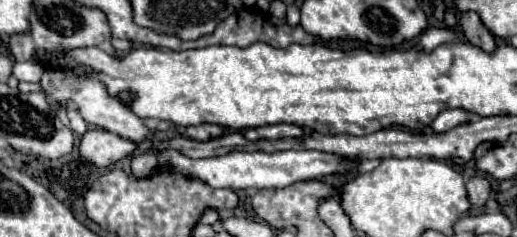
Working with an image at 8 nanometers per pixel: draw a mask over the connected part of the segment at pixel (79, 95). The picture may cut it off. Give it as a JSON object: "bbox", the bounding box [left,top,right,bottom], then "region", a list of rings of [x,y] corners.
{"bbox":[41,70,151,142],"region":[[[45,70],[41,76],[41,90],[47,96],[47,102],[55,108],[55,110],[67,110],[67,102],[75,102],[79,108],[79,114],[83,116],[83,120],[87,124],[95,124],[107,132],[119,134],[131,142],[141,142],[145,138],[151,136],[149,128],[145,126],[145,122],[135,116],[129,108],[127,108],[127,100],[131,100],[131,94],[121,94],[121,100],[111,98],[105,90],[105,86],[95,80],[95,78],[81,78],[75,74],[65,74],[61,70]]]}

